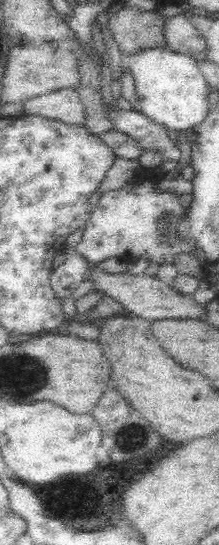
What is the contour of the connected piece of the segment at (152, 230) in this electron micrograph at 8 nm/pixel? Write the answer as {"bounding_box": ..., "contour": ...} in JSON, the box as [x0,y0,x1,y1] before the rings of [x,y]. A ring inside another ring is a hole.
{"bounding_box":[75,181,201,266],"contour":[[[150,181],[135,187],[129,182],[123,185],[102,194],[99,202],[92,206],[83,238],[75,246],[77,252],[85,255],[92,265],[109,257],[130,255],[149,259],[157,266],[173,263],[178,251],[191,252],[201,247],[195,237],[179,231],[181,223],[187,220],[187,209],[179,203],[176,194],[157,193],[156,184]]]}

